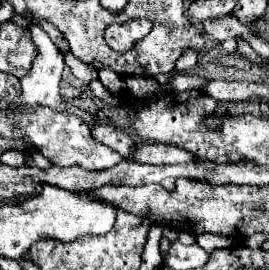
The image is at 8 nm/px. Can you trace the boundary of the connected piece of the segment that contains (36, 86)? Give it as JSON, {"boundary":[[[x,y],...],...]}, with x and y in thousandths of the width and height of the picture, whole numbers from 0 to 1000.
{"boundary":[[[115,96],[115,141],[123,141],[123,163],[138,170],[145,200],[138,200],[138,222],[123,230],[123,252],[100,267],[100,281],[78,289],[78,385],[71,385],[71,393],[86,393],[86,400],[175,393],[175,400],[197,400],[197,407],[212,407],[212,415],[279,422],[323,459],[353,452],[353,426],[264,389],[245,374],[249,363],[242,363],[242,356],[227,356],[227,341],[219,341],[219,304],[227,304],[227,267],[234,267],[234,252],[242,252],[242,230],[234,230],[234,215],[227,215],[219,178],[190,156],[182,126],[175,126],[152,96]]]}

